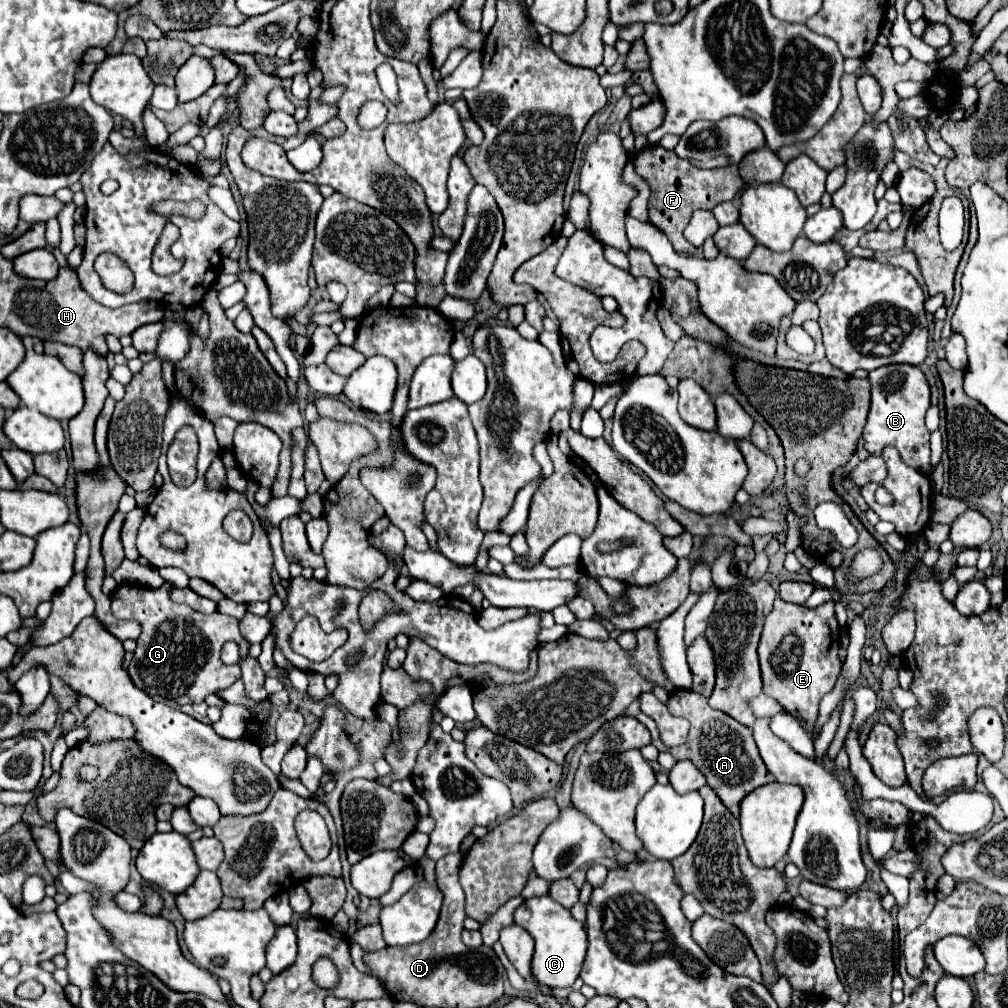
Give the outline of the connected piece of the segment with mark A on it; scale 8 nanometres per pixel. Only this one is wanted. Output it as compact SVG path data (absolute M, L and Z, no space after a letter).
M677 689L669 696L668 708L673 716L681 716L685 720L689 720L691 728L689 728L689 736L687 742L677 746L677 748L665 748L657 736L657 728L655 722L647 716L643 716L640 712L637 720L643 722L649 730L651 730L651 744L657 750L665 750L669 752L675 760L691 760L699 772L703 772L703 776L707 778L707 784L715 790L715 794L721 798L721 802L733 812L733 816L739 814L739 802L743 800L743 796L747 796L751 790L773 782L775 778L767 772L757 748L755 748L755 740L751 736L751 728L739 724L737 720L733 720L731 716L713 710L708 704L708 700L690 690Z

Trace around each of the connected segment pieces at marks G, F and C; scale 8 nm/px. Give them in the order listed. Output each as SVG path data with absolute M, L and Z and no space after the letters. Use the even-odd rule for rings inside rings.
M123 584L111 594L113 616L141 624L141 636L127 672L133 684L151 696L159 694L179 706L203 702L207 694L227 688L241 678L241 666L227 666L219 660L221 646L227 640L235 640L241 652L249 652L249 642L241 636L235 618L217 612L207 616L185 604L171 602L169 586L151 590Z
M647 146L643 148L635 160L635 172L641 172L641 176L651 184L651 200L649 200L649 222L657 226L665 236L669 238L675 251L691 256L697 252L693 244L683 238L683 230L689 224L691 214L699 210L713 210L719 202L733 200L733 196L743 186L743 180L739 184L739 172L737 166L725 166L715 170L701 170L695 168L691 162L681 160L675 152L665 150L663 146Z
M549 896L525 900L515 910L515 924L523 926L535 940L535 954L531 960L533 980L549 988L573 986L587 952L587 934L583 924L577 922L569 910L559 906Z

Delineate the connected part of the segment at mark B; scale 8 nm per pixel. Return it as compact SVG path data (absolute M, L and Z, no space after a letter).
M891 364L869 372L871 410L863 430L865 448L873 456L881 456L883 448L895 446L903 462L919 472L929 470L929 430L925 428L925 412L929 408L929 384L923 372L911 364Z

